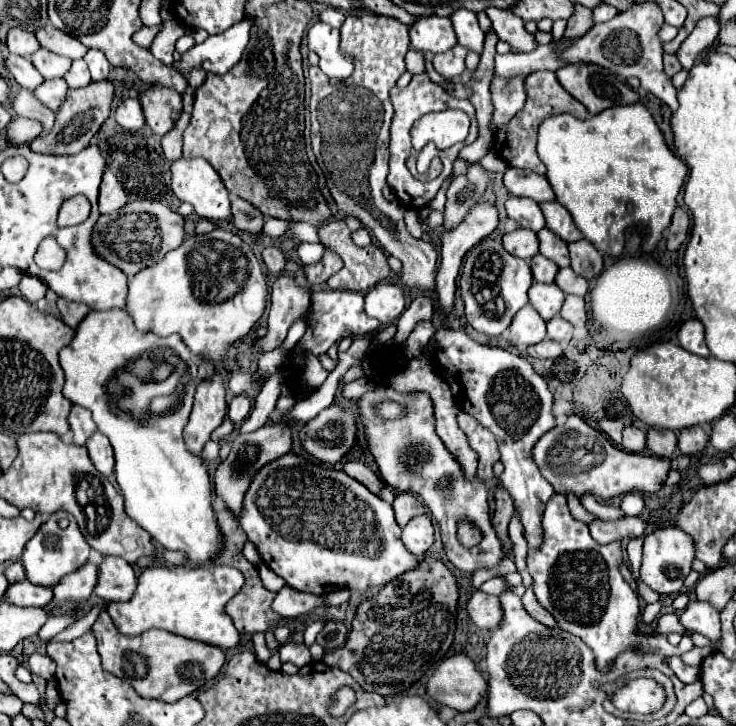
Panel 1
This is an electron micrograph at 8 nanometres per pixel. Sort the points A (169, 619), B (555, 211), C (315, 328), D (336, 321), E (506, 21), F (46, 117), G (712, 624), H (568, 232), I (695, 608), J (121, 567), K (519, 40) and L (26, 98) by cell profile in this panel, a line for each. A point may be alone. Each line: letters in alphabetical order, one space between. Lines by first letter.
A
B H
C D
E K
F L
G I
J

